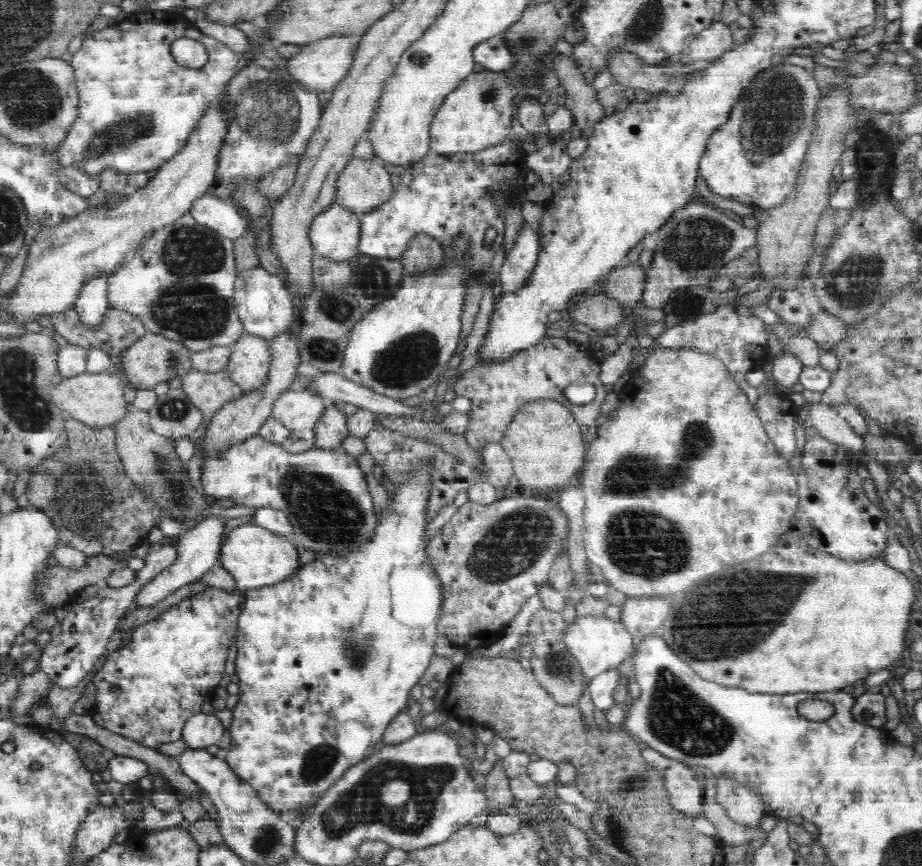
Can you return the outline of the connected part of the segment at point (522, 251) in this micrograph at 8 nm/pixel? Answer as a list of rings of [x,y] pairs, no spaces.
[[[526,224],[518,234],[512,250],[505,256],[499,272],[500,284],[505,292],[522,290],[538,262],[540,254],[538,233]]]

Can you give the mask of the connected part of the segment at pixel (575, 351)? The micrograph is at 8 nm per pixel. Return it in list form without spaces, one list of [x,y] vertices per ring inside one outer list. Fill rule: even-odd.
[[[562,334],[542,337],[533,347],[510,353],[499,359],[476,360],[476,364],[463,373],[453,386],[456,396],[469,398],[471,409],[467,412],[471,423],[467,426],[465,439],[475,449],[482,449],[488,443],[499,442],[512,418],[524,404],[534,400],[552,399],[563,404],[576,417],[579,425],[590,427],[600,416],[600,406],[608,392],[600,381],[601,363],[589,350],[574,341],[568,341]],[[573,382],[586,382],[594,385],[596,396],[588,404],[572,404],[562,394],[562,390]]]

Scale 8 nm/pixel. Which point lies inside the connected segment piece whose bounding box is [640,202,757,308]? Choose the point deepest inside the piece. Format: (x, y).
(696, 241)

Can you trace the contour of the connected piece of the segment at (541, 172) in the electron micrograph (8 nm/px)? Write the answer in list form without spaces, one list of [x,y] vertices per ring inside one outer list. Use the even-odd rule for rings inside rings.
[[[553,141],[527,155],[526,166],[532,168],[546,185],[557,182],[570,168],[573,158]]]

